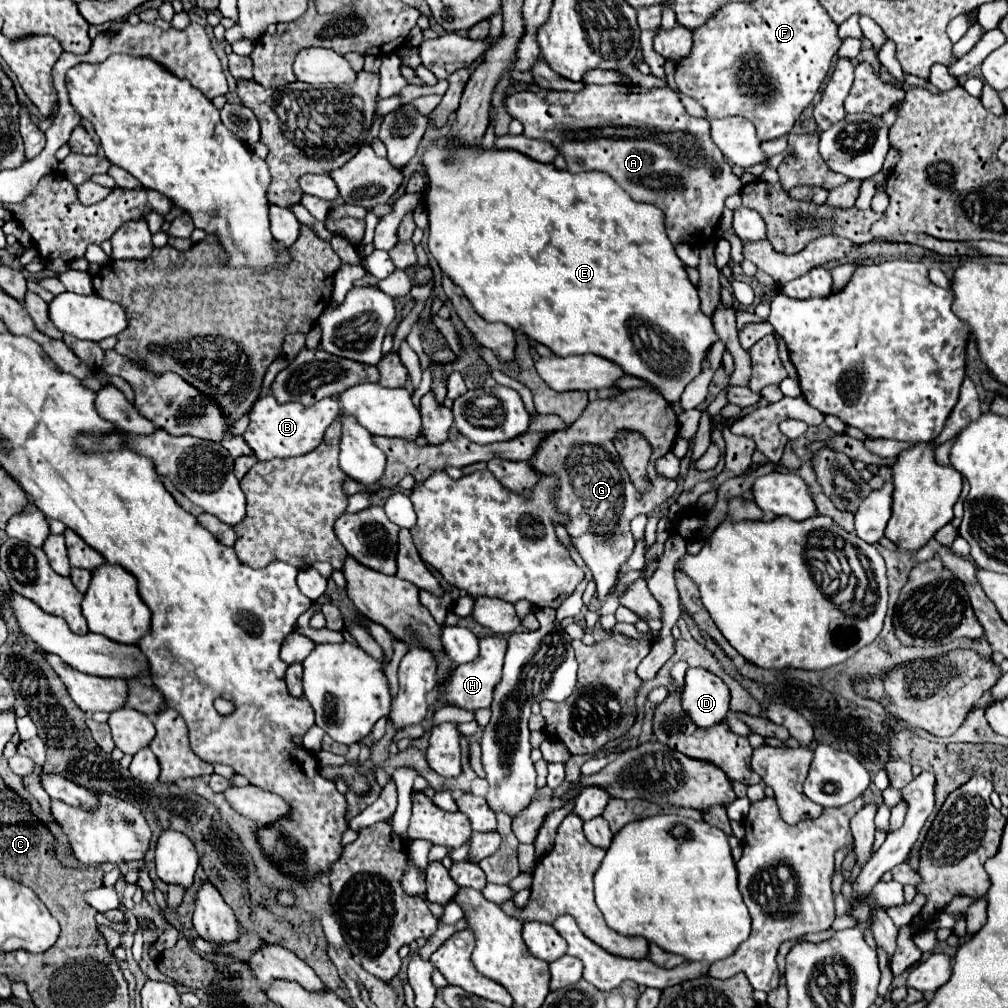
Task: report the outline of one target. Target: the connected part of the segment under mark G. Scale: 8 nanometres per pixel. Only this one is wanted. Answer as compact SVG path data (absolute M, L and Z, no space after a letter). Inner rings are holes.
M631 388L613 398L591 402L583 416L569 426L569 430L547 434L529 460L537 474L555 474L559 478L555 508L557 512L569 516L565 530L571 536L575 550L593 572L599 600L607 598L617 582L621 566L633 552L633 534L629 530L629 522L637 514L655 512L669 500L669 496L675 494L675 480L661 478L655 472L655 460L673 448L677 432L677 414L673 412L671 404L663 400L663 396L651 388ZM619 432L637 432L653 446L647 468L647 474L653 474L653 490L637 492L637 488L633 488L613 446L613 440Z

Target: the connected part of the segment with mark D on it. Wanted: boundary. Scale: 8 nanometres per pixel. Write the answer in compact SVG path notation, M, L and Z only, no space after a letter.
M689 668L681 706L697 728L709 728L725 720L729 712L729 688L709 670Z

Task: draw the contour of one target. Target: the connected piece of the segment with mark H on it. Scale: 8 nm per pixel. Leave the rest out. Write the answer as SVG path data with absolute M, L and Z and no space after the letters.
M489 634L489 636L483 636L479 640L479 648L481 648L481 652L473 662L457 666L455 672L451 674L451 678L445 684L441 684L441 688L439 688L439 700L441 702L457 704L457 706L463 706L467 710L489 708L489 704L493 702L493 688L501 680L501 668L503 668L503 656L505 656L507 640Z

